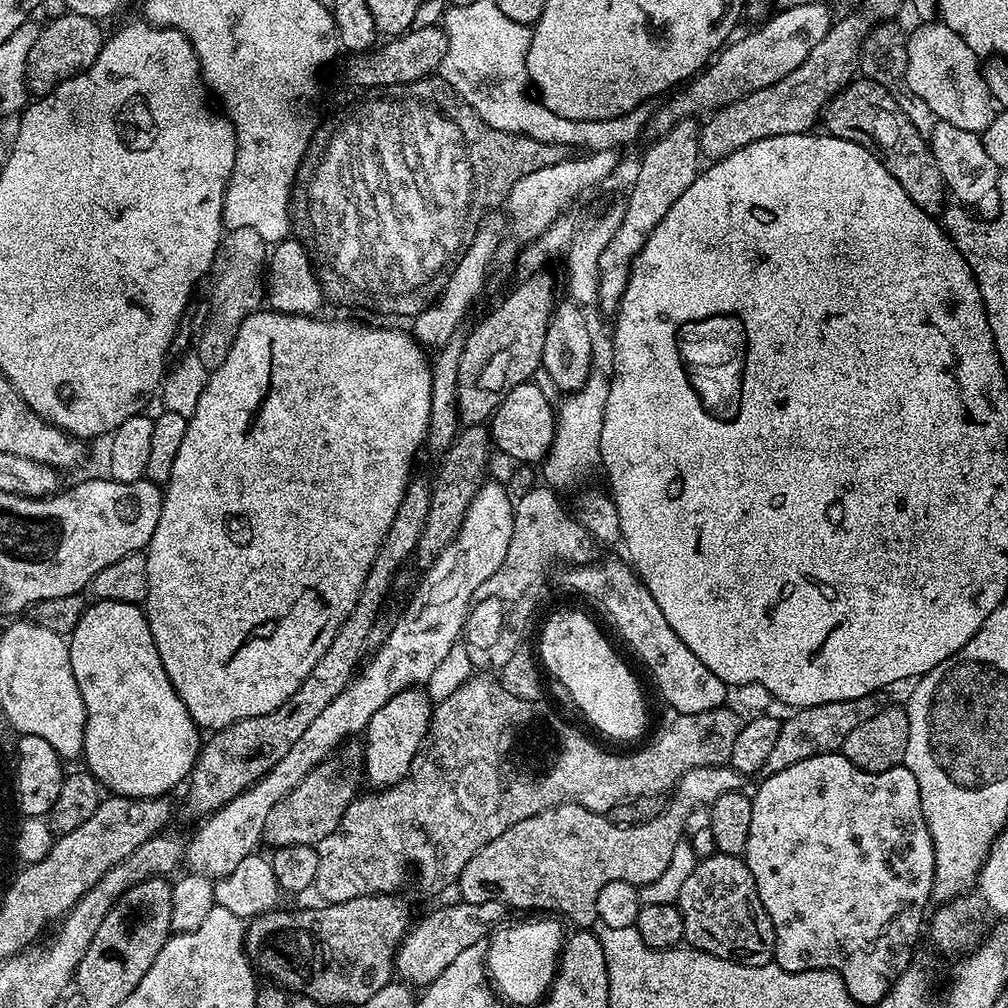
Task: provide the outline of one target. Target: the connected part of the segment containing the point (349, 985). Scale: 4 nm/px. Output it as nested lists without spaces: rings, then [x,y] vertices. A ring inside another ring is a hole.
[[[389,894],[387,896],[363,896],[362,898],[350,898],[341,904],[325,903],[324,908],[304,908],[301,912],[284,912],[285,910],[277,910],[274,912],[266,912],[262,916],[255,917],[247,925],[246,928],[246,951],[248,953],[249,961],[261,973],[265,972],[265,977],[271,978],[273,981],[279,983],[280,987],[292,994],[299,994],[302,996],[309,996],[318,1006],[324,1004],[356,1004],[356,1006],[363,1005],[364,1001],[370,995],[370,987],[368,988],[368,975],[371,974],[372,968],[376,968],[384,959],[388,959],[395,955],[395,951],[400,947],[401,940],[404,939],[405,932],[410,927],[410,919],[408,920],[408,904],[403,900],[403,895]]]

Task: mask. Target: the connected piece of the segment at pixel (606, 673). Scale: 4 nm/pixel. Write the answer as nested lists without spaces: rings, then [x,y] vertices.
[[[556,612],[544,624],[540,632],[540,652],[538,660],[543,671],[552,675],[562,687],[568,691],[570,699],[576,703],[576,708],[601,732],[612,740],[632,740],[644,732],[648,724],[648,708],[644,705],[644,692],[636,681],[634,673],[628,669],[628,664],[612,649],[610,641],[604,637],[604,632],[584,612]]]

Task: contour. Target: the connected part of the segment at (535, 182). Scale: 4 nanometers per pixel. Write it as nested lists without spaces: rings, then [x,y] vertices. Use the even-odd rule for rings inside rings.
[[[598,148],[587,154],[577,155],[580,156],[577,160],[561,158],[556,164],[534,170],[534,174],[526,174],[526,178],[518,178],[506,201],[508,220],[516,227],[517,234],[527,242],[536,241],[559,216],[565,215],[567,208],[564,207],[575,196],[602,183],[615,170],[616,154],[611,148]]]

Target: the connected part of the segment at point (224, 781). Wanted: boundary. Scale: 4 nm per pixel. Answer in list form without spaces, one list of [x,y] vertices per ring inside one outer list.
[[[413,479],[398,506],[398,512],[394,514],[390,530],[386,530],[386,538],[382,538],[382,546],[378,546],[378,554],[370,566],[370,574],[366,574],[366,582],[362,586],[354,610],[346,618],[346,622],[338,626],[334,642],[326,646],[326,654],[318,658],[314,670],[310,670],[306,682],[298,686],[294,695],[286,702],[282,702],[282,706],[270,710],[270,714],[242,718],[230,726],[217,728],[209,735],[212,736],[209,740],[207,737],[203,741],[186,784],[186,789],[188,788],[188,797],[184,800],[186,815],[207,818],[222,805],[229,804],[235,796],[252,787],[274,765],[282,762],[282,758],[286,758],[294,742],[298,742],[298,738],[302,738],[302,734],[306,734],[306,729],[314,723],[314,718],[318,718],[318,714],[322,714],[322,710],[326,710],[326,706],[330,706],[330,702],[334,702],[334,698],[338,698],[338,694],[342,694],[342,690],[346,690],[352,683],[357,675],[358,665],[369,651],[368,639],[372,636],[372,627],[376,624],[380,603],[387,596],[388,587],[392,584],[392,575],[407,562],[408,555],[411,557],[415,553],[422,538],[431,501],[432,497],[426,484],[424,488],[422,481]]]

